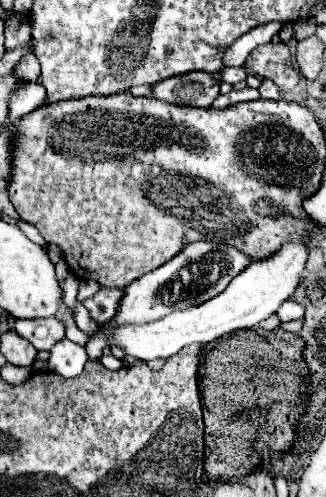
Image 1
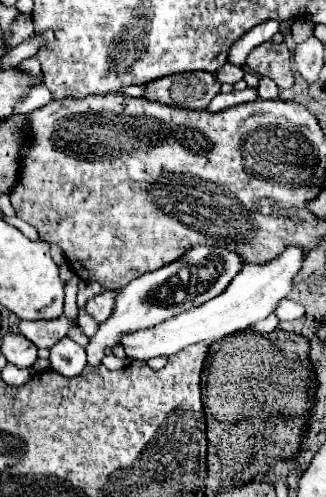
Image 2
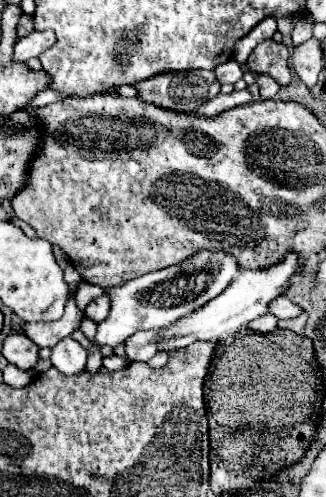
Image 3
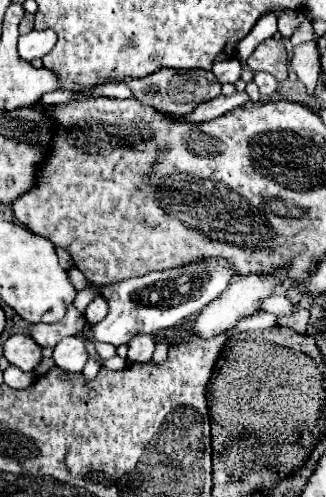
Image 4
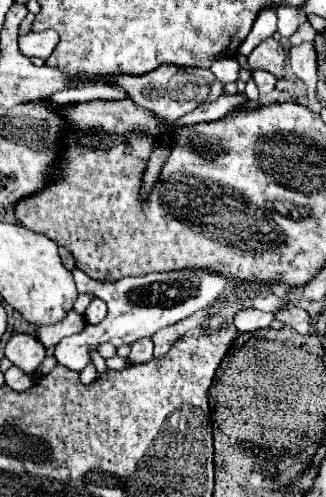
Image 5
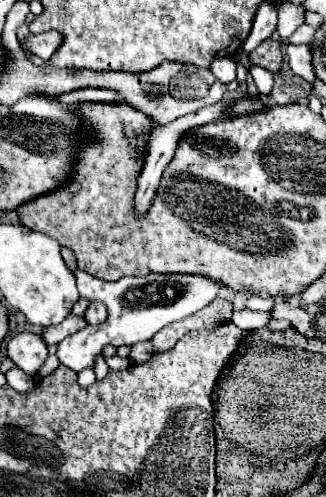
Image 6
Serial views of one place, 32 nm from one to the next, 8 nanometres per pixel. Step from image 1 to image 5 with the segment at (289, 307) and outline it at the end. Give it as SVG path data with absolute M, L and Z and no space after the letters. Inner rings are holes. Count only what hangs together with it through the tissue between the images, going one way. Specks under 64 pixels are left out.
M272 292L266 294L266 296L258 296L254 300L254 308L262 310L262 312L276 314L278 310L284 310L284 306L286 306L286 300L282 296L278 296L278 294L272 294Z

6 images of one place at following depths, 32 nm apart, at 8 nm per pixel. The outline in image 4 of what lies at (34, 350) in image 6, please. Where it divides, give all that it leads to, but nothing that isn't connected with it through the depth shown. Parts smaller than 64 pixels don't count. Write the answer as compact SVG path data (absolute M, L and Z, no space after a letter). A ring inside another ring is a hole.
M12 334L4 342L4 356L24 372L32 372L42 360L42 348L26 334Z

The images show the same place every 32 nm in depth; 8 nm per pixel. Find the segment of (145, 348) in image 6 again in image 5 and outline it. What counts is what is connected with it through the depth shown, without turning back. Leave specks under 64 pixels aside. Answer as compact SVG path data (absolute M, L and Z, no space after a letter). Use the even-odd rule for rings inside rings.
M140 338L130 346L130 354L128 354L128 362L130 364L140 364L140 362L148 362L152 360L152 340L150 338Z

